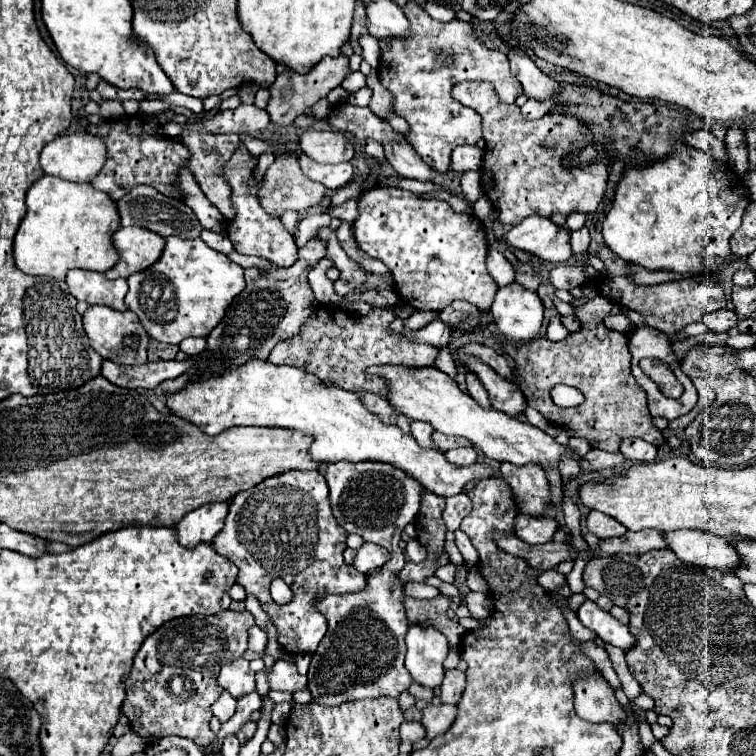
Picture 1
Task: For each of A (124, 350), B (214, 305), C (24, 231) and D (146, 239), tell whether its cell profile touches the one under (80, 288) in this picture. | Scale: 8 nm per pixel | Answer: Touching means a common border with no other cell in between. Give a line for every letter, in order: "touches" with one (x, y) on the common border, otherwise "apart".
A: touches (108, 307)
B: touches (127, 293)
C: touches (84, 269)
D: touches (114, 278)

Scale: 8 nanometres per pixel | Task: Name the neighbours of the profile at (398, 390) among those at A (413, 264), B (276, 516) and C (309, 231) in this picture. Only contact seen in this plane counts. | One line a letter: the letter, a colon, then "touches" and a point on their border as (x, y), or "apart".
A: apart
B: apart
C: apart

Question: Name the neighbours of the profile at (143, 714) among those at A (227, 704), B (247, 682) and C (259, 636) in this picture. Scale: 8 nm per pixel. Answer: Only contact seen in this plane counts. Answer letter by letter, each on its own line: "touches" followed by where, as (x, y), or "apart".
A: touches (215, 701)
B: touches (218, 682)
C: touches (248, 636)

